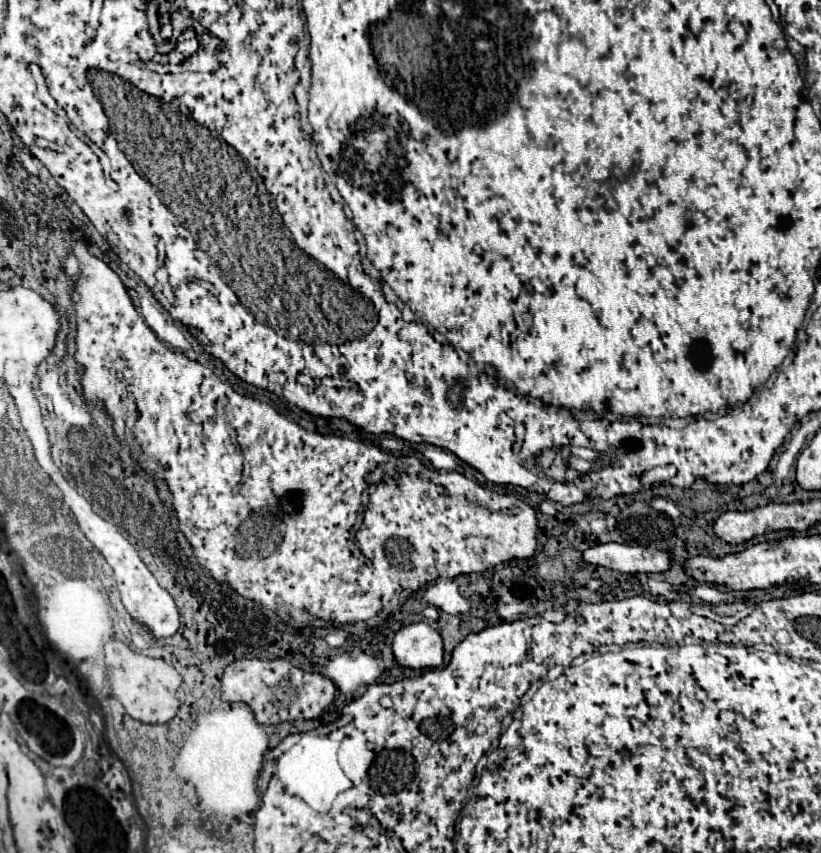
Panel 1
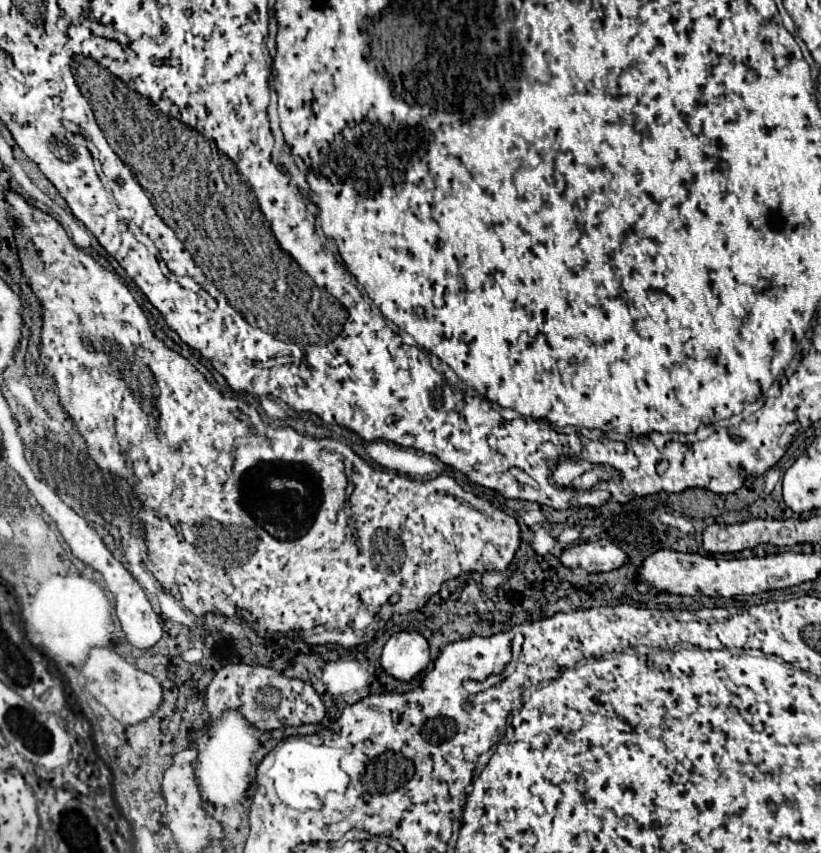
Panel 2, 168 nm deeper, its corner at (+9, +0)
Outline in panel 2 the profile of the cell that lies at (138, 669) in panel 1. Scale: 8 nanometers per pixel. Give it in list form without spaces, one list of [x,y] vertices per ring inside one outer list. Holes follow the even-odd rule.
[[[97,647],[89,653],[89,659],[81,667],[81,675],[85,677],[85,687],[89,693],[107,707],[107,711],[121,721],[123,725],[135,725],[145,721],[153,715],[153,711],[161,703],[161,683],[149,675],[127,663],[123,657],[119,657],[113,649]]]

